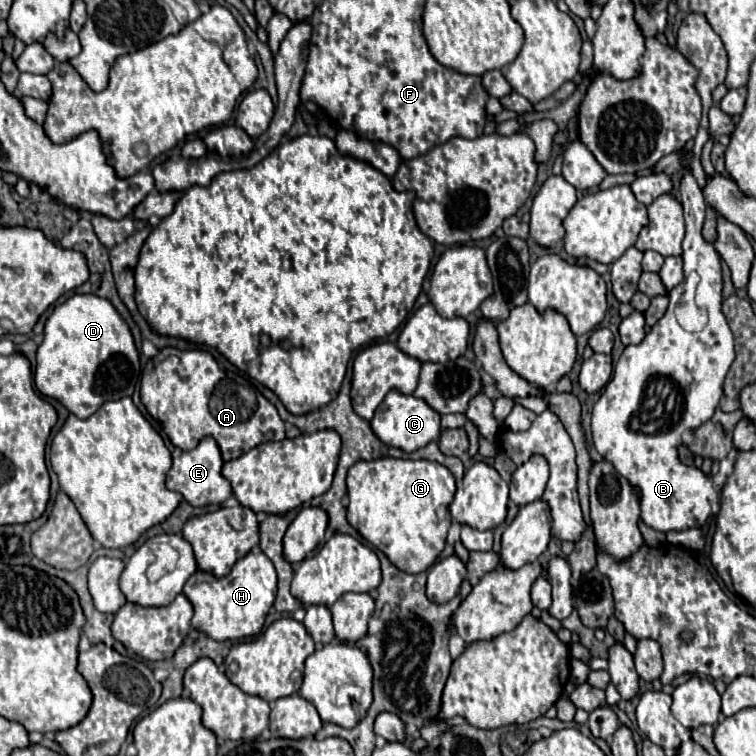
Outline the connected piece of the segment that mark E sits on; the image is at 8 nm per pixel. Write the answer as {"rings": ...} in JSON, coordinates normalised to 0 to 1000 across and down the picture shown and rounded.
{"rings":[[[274,577],[269,579],[261,593],[242,598],[237,606],[229,608],[226,622],[221,624],[221,646],[237,651],[253,669],[274,669],[274,667],[292,667],[306,656],[306,640],[292,630],[295,606],[290,598],[287,585]]]}

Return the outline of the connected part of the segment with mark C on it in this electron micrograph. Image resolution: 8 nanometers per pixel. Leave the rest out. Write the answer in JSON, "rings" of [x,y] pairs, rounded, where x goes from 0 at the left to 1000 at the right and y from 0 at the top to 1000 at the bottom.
{"rings":[[[517,516],[509,524],[509,529],[501,534],[488,561],[491,561],[493,574],[499,574],[504,585],[520,593],[530,593],[533,598],[549,598],[565,590],[567,585],[575,585],[583,574],[583,550],[573,540],[567,540],[562,529],[549,526],[549,524],[536,524],[525,516]]]}

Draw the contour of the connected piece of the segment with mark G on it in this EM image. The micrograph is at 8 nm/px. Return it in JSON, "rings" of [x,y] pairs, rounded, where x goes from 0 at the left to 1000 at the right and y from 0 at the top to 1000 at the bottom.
{"rings":[[[501,606],[472,611],[459,627],[459,688],[528,754],[562,757],[589,725],[597,696],[594,667],[602,656],[602,632],[581,611]]]}

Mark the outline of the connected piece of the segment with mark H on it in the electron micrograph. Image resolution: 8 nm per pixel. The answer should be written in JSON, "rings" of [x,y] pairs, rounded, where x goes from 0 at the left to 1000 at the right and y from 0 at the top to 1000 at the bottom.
{"rings":[[[332,728],[327,735],[316,738],[308,754],[295,765],[284,765],[274,757],[258,757],[245,770],[242,786],[258,804],[258,815],[253,820],[258,833],[271,836],[290,849],[332,844],[345,836],[351,815],[364,796],[366,757],[361,743],[356,743],[345,728]]]}

